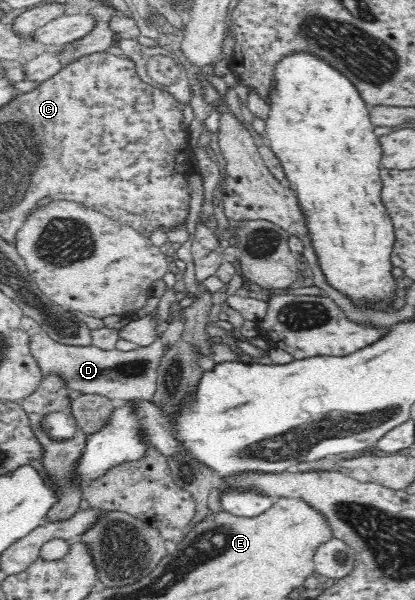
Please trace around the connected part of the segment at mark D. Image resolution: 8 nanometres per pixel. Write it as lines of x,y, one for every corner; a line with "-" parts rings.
23,314
21,320
21,326
24,331
30,336
30,349
36,358
36,362
42,369
44,375
49,373
57,373
63,376
66,385
70,390
78,390
83,395
103,395
108,399
121,399
127,401
142,400
145,402
151,402
157,388
158,367
163,357
163,347
166,344
175,344
185,333
185,325
180,320
173,320
167,325
167,330
162,333
161,339
157,339
149,347
138,347
133,351
119,351
119,349
113,349
111,351
105,351
95,345
89,346
73,346
63,345
55,342
51,337
41,328
32,317

